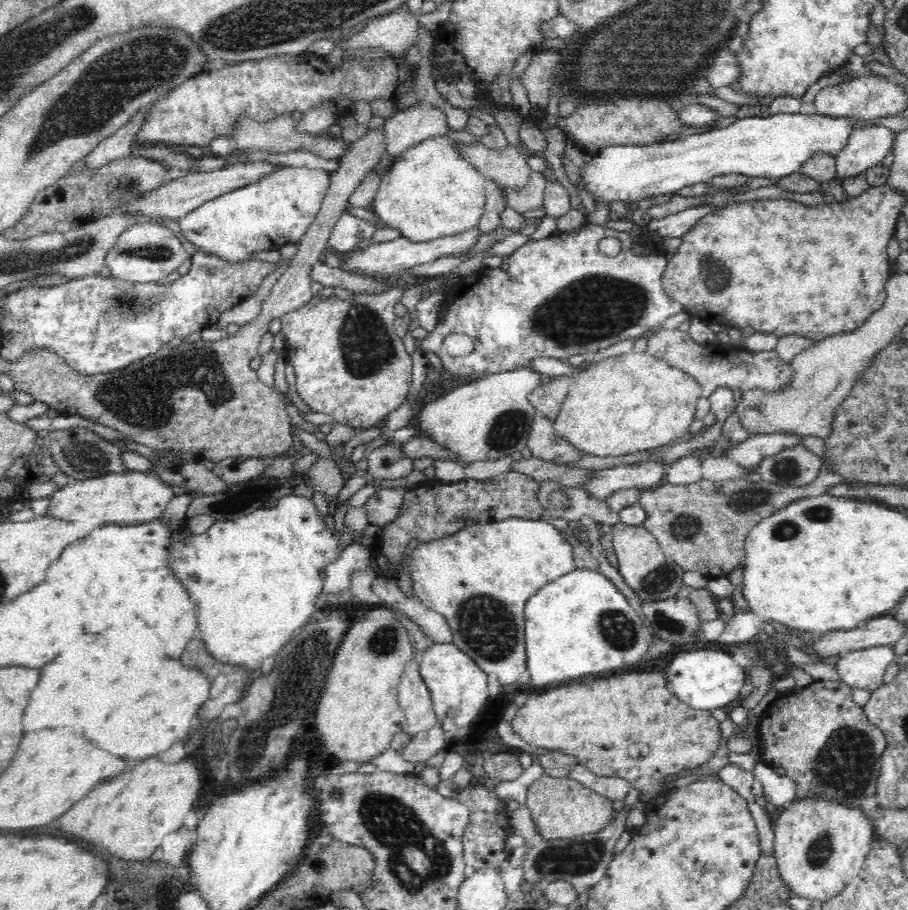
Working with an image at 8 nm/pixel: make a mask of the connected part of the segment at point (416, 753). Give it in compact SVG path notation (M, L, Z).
M439 724L424 733L415 734L401 755L409 761L424 762L438 752L445 752L449 744L444 739L444 729Z

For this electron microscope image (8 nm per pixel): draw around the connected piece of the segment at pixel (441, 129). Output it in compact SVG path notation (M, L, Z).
M426 101L398 110L382 126L387 135L385 153L399 156L422 141L444 136L449 130L447 123L446 114Z

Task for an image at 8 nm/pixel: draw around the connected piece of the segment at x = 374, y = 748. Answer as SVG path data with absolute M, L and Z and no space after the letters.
M384 603L375 604L361 620L350 626L336 651L329 670L330 676L327 676L325 682L324 694L316 710L316 728L322 736L324 750L328 754L334 754L338 760L369 762L382 750L390 747L395 734L402 732L408 726L404 711L397 699L397 686L400 684L407 662L416 658L417 652L412 633L404 628L404 624L407 622L402 612Z

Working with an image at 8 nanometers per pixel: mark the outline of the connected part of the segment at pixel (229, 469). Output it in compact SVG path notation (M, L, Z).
M224 458L224 461L216 463L213 472L228 484L240 484L240 482L248 482L262 475L270 464L270 460L265 462L260 458L240 463L233 458Z

